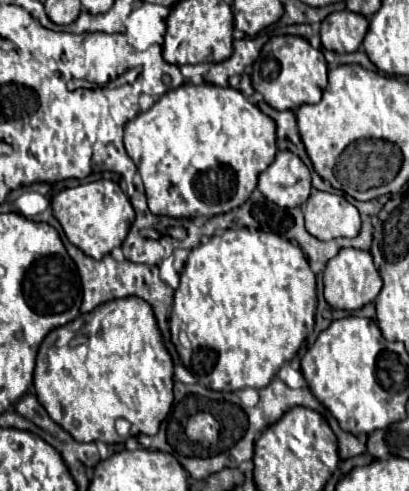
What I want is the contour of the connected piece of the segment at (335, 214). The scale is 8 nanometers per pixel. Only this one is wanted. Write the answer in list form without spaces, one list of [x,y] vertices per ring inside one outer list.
[[[312,190],[312,196],[302,206],[306,230],[318,240],[356,238],[362,226],[360,212],[344,196]]]

